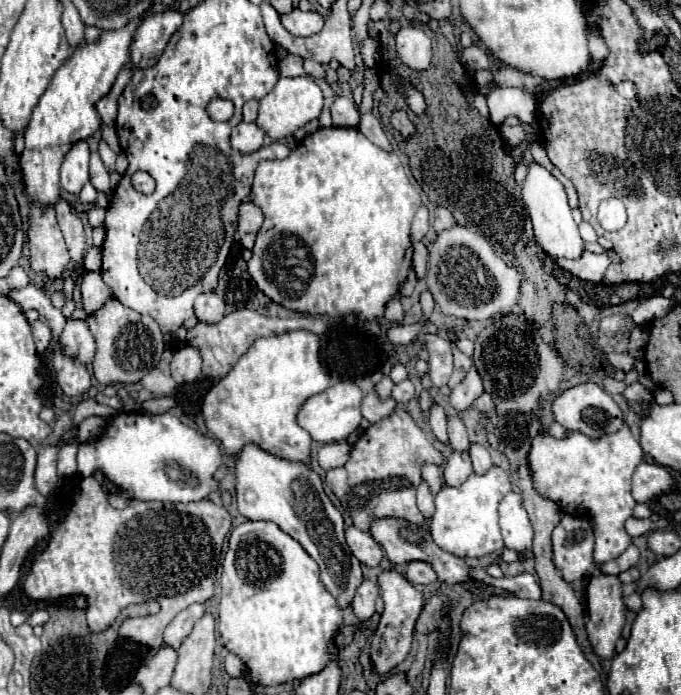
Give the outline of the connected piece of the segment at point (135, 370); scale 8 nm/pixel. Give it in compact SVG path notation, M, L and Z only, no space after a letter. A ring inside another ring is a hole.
M107 300L103 308L87 318L89 330L97 340L97 354L93 360L93 374L99 384L131 384L139 382L147 372L151 372L163 354L163 334L159 324L147 316L139 314L119 300Z

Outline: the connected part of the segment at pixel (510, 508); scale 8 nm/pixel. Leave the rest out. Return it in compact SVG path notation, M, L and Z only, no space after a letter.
M509 492L499 504L499 524L505 538L505 546L515 550L521 560L533 556L533 526L529 522L527 510L523 506L521 494Z

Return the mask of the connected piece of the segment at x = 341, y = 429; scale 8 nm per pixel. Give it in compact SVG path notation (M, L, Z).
M343 380L337 382L335 386L327 388L321 394L315 394L311 398L307 398L297 414L297 424L309 432L309 436L315 442L321 444L331 444L331 442L341 442L347 440L347 436L361 424L363 416L361 416L361 402L363 402L363 392L361 388L351 382L351 380Z

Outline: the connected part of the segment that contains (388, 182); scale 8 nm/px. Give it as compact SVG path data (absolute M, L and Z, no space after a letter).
M319 128L299 142L285 160L259 162L251 200L265 214L253 258L247 262L247 270L261 292L303 314L357 314L365 320L383 316L385 304L399 292L411 268L409 224L421 206L397 154L381 150L357 128Z

